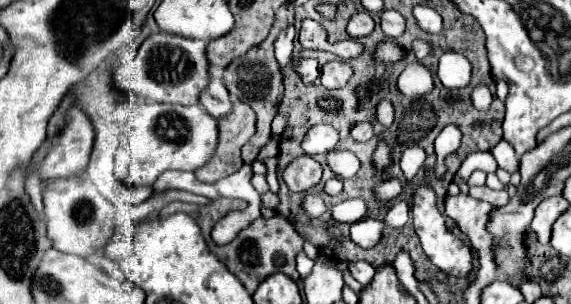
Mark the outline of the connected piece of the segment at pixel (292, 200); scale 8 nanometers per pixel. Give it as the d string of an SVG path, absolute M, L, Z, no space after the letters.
M280 179L280 193L278 193L278 197L280 197L280 205L276 207L276 213L289 219L289 209L298 209L300 195L290 193L290 189L286 187L286 183Z

